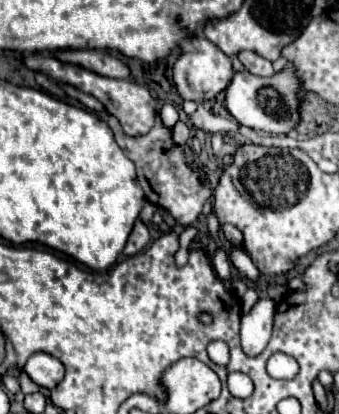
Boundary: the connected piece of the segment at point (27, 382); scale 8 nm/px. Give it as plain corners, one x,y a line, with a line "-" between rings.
19,369
18,380
19,380
21,391
25,395
31,394
33,392
41,391
41,393
44,394
44,396
46,396
47,398
50,397
50,391
48,389
41,388
35,383
33,383
32,380
30,380
29,376
25,374
25,372
21,369

